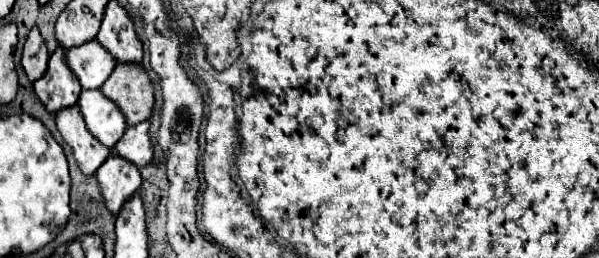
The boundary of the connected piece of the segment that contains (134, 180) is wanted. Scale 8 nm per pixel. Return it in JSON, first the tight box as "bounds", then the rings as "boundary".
{"bounds":[96,155,140,215],"boundary":[[[110,155],[100,169],[96,171],[100,181],[100,189],[106,201],[106,207],[118,215],[122,205],[132,197],[132,193],[140,187],[140,171],[130,161],[124,161],[116,155]]]}

